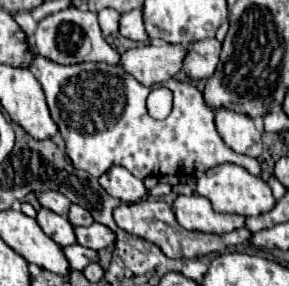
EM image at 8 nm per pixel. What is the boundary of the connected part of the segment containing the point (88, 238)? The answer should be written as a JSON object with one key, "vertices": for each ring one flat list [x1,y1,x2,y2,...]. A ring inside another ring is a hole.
{"vertices":[[92,223,90,227,76,227,76,239,84,247,94,247,96,251,116,243,114,231,102,223]]}

